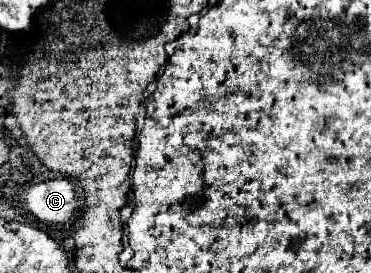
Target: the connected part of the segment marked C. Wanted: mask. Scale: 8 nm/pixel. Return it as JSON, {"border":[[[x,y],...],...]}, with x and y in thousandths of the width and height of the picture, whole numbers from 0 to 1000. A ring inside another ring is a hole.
{"border":[[[135,656],[81,678],[65,707],[65,736],[75,773],[119,817],[178,817],[221,758],[183,656]]]}

